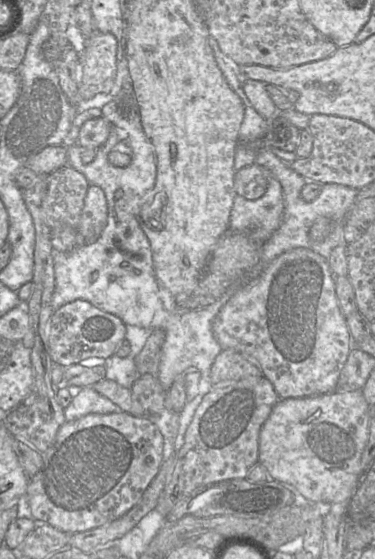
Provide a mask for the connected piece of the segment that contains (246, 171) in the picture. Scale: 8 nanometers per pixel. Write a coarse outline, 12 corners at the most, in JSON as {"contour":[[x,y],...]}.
{"contour":[[258,164],[235,172],[236,195],[262,197],[271,172]]}

